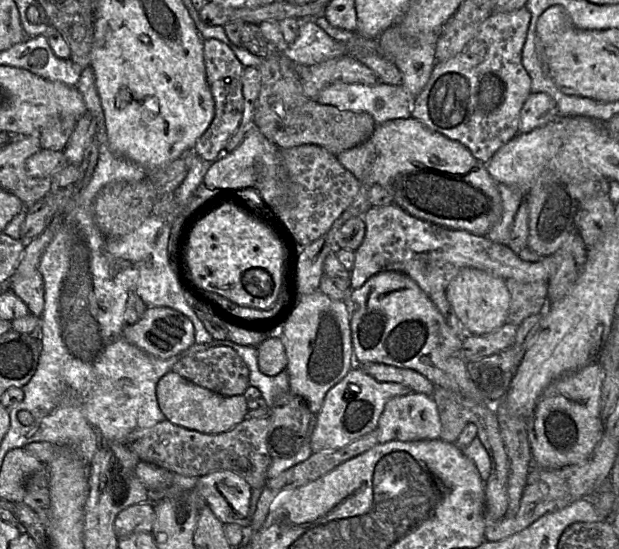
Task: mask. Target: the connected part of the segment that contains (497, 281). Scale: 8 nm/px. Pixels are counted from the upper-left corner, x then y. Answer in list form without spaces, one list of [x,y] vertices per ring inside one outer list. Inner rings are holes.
[[[475,268],[462,269],[449,283],[447,298],[467,334],[490,333],[507,322],[510,294],[504,279]]]

